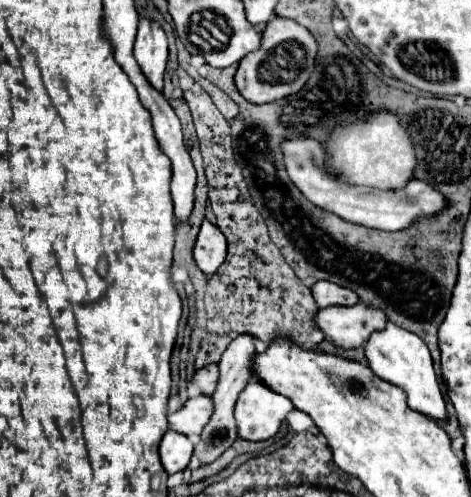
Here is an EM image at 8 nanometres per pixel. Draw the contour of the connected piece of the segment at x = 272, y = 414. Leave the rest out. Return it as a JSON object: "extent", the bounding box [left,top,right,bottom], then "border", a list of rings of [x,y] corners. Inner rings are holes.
{"extent":[236,381,294,441],"border":[[[250,381],[236,403],[238,435],[248,441],[266,441],[274,437],[286,415],[294,409],[292,401],[274,393],[260,381]]]}

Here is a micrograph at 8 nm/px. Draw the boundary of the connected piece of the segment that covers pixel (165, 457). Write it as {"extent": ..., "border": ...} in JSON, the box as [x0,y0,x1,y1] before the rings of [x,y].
{"extent":[160,429,194,473],"border":[[[168,429],[160,443],[160,459],[168,473],[176,473],[188,467],[190,457],[194,453],[194,443],[188,435],[176,433],[174,429]]]}

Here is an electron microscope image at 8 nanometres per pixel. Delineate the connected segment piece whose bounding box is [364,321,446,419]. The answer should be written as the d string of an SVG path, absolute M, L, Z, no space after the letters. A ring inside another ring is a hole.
M386 321L386 327L382 331L376 331L368 337L368 341L364 343L364 353L368 359L368 367L380 379L404 389L404 393L408 395L410 409L420 411L420 413L428 415L430 419L444 419L446 417L446 405L444 405L440 385L436 381L430 349L416 333L408 333L406 329L400 329L398 325Z

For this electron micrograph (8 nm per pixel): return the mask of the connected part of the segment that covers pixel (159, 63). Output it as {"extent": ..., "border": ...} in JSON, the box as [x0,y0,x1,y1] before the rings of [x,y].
{"extent":[134,17,168,91],"border":[[[140,17],[134,43],[134,57],[142,67],[146,79],[158,91],[162,91],[162,77],[168,59],[168,39],[162,25],[150,17]]]}

